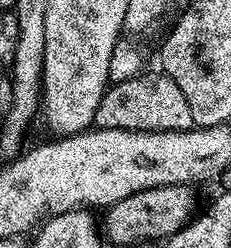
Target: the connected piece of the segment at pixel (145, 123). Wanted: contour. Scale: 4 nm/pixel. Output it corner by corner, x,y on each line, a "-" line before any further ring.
142,74
109,86
99,102
93,123
98,128
122,128
136,132
186,132
194,127
191,106
187,106
183,90
179,90
172,78
164,74

